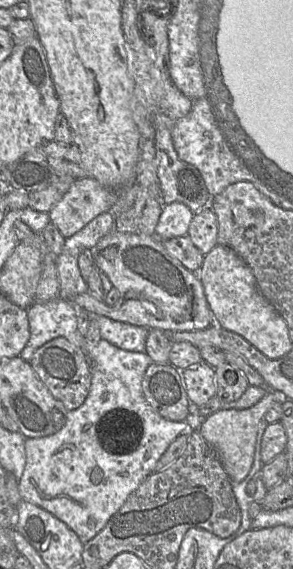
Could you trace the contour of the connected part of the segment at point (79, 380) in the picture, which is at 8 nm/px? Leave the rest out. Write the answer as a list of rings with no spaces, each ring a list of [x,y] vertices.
[[[57,337],[38,348],[29,363],[53,397],[61,401],[68,411],[83,404],[92,382],[90,362],[83,348],[64,337]]]

